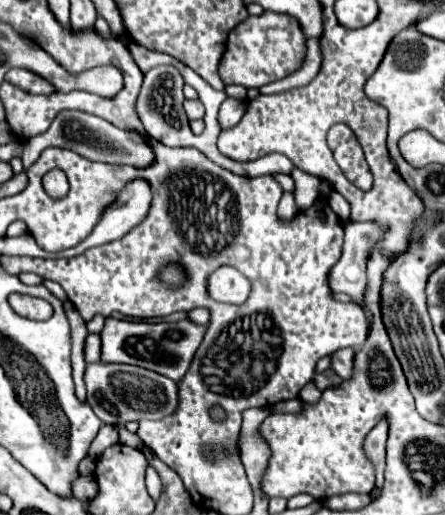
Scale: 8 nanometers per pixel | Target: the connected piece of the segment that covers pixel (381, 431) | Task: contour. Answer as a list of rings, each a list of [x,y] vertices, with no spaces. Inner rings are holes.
[[[382,419],[366,437],[366,455],[376,467],[376,487],[382,487],[384,483],[384,457],[386,457],[386,442],[388,438],[388,421]]]

